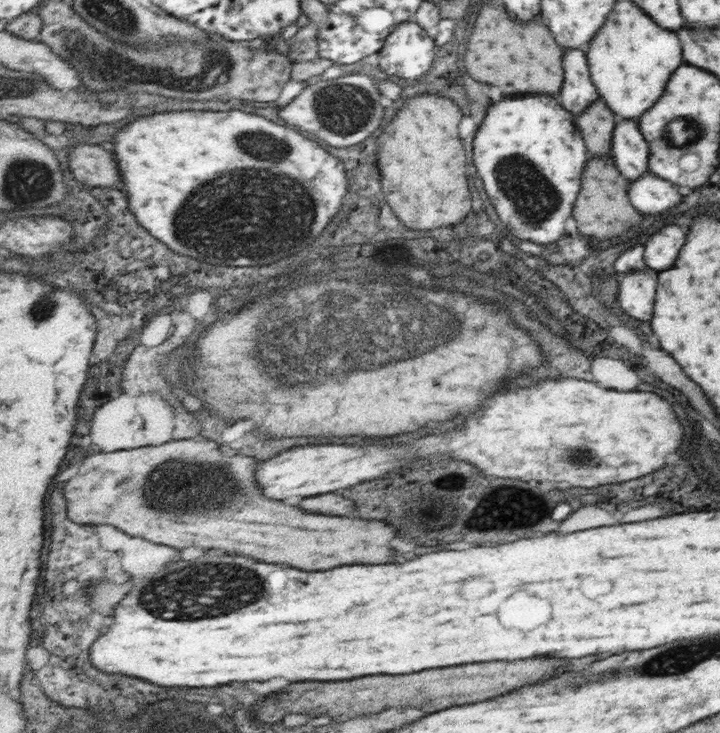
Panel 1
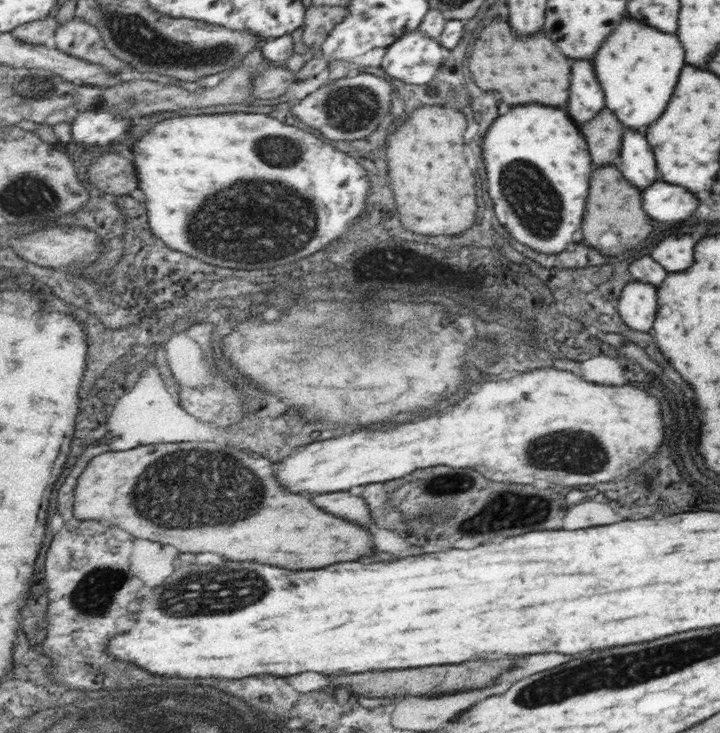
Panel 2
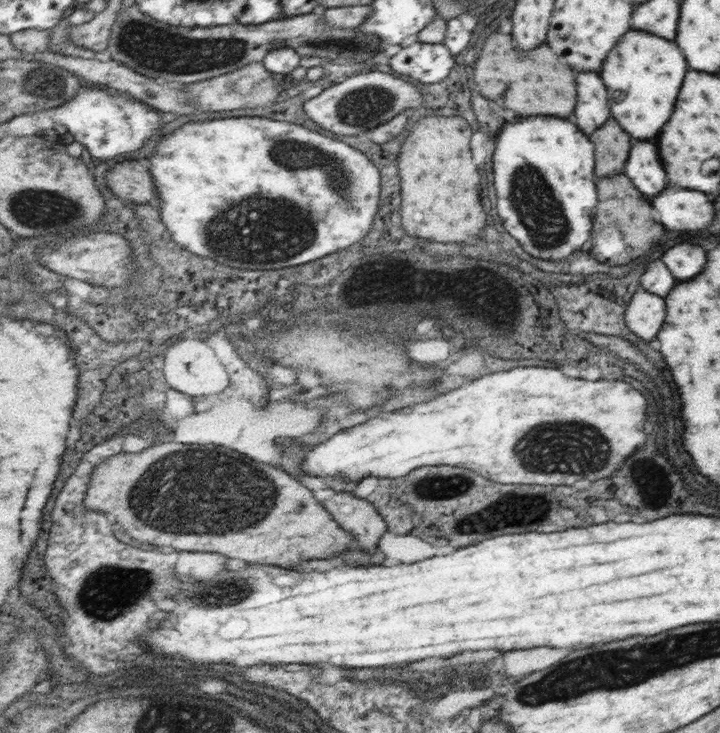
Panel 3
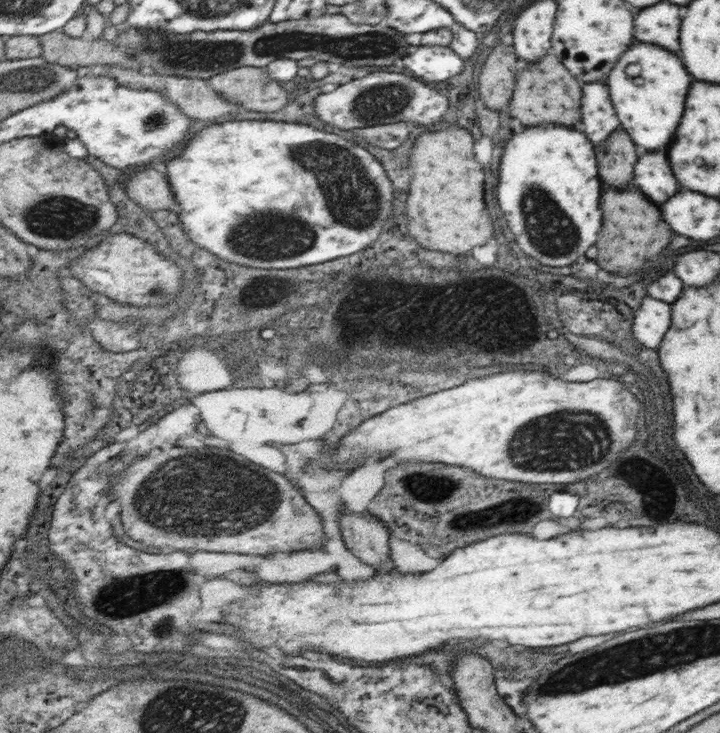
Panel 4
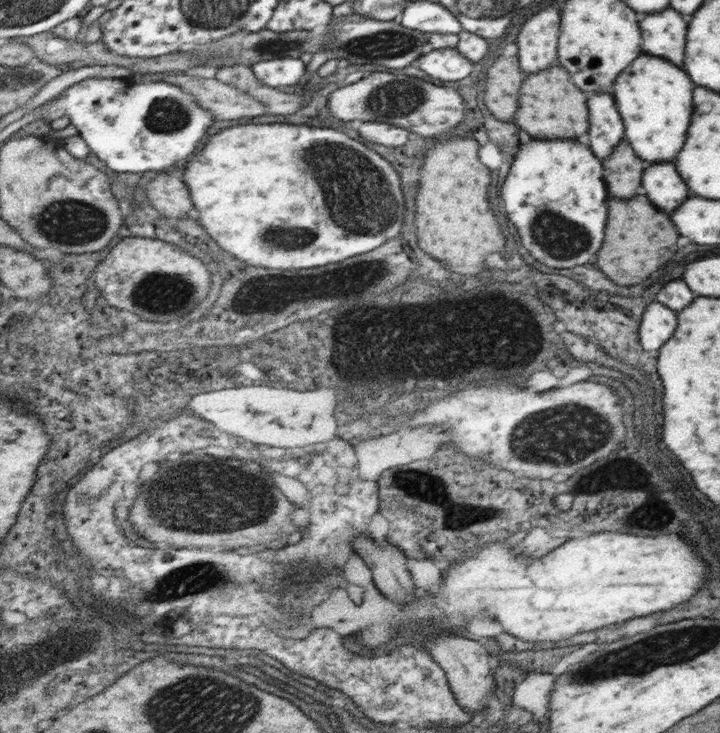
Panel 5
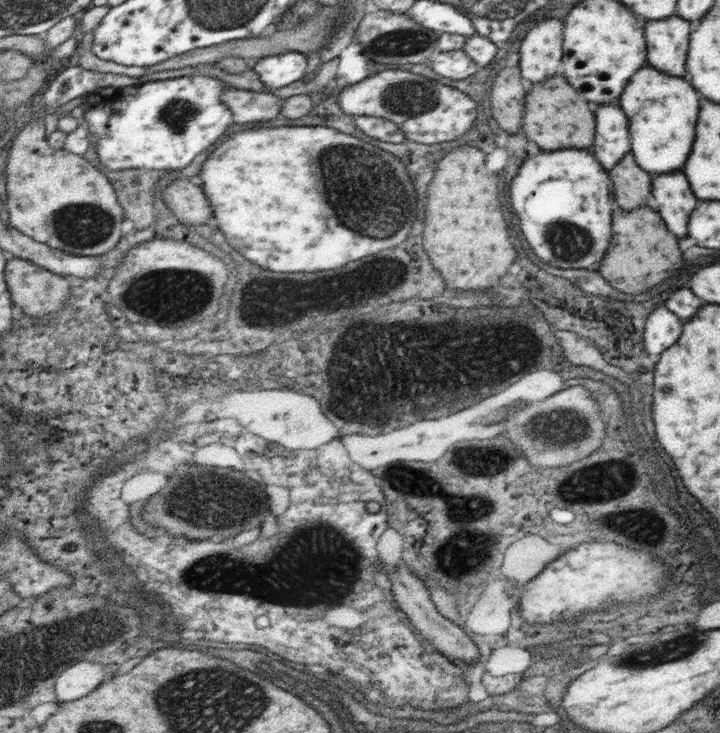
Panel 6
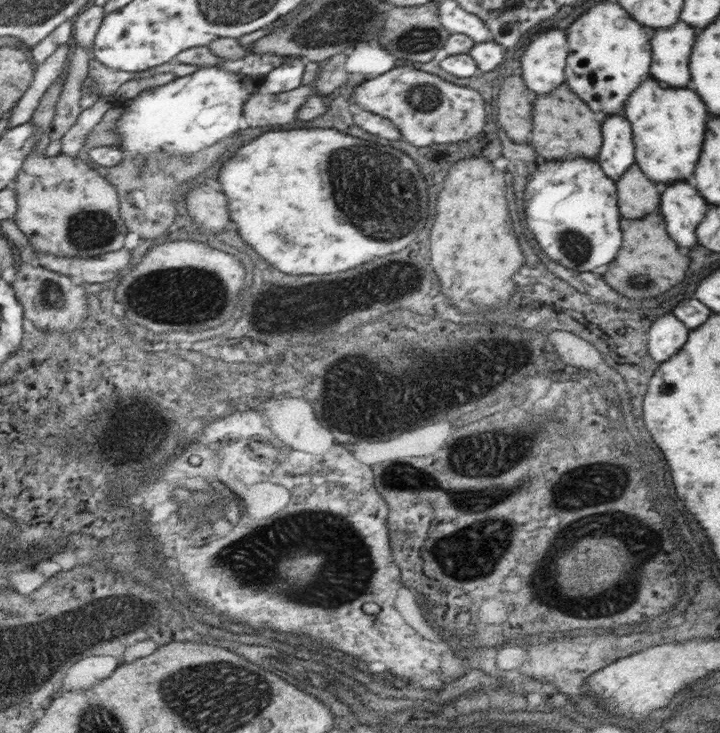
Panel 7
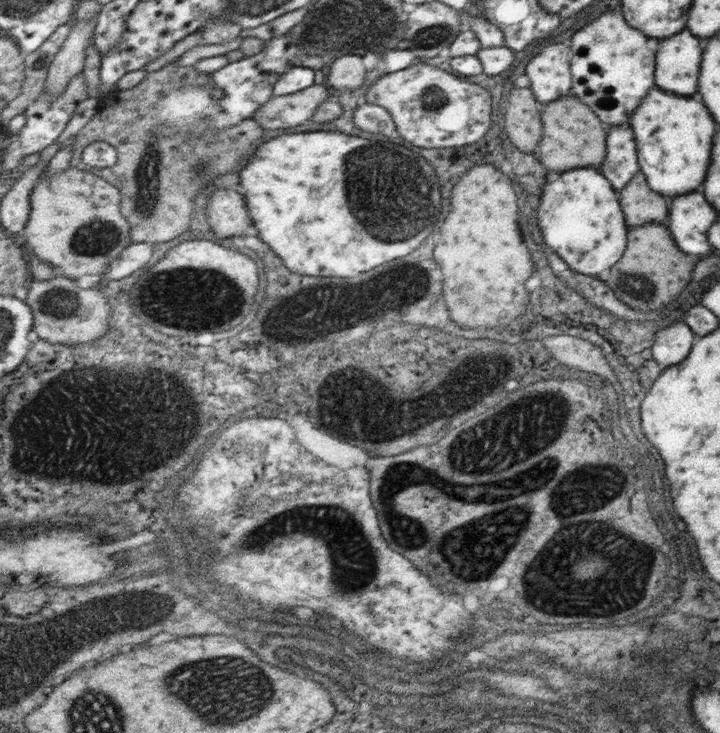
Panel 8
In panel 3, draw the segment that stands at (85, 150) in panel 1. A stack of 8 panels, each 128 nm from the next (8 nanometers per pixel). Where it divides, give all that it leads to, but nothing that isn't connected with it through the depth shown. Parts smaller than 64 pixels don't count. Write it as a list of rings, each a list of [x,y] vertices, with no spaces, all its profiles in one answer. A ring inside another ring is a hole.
[[[133,158],[124,159],[122,164],[116,162],[116,165],[108,170],[110,176],[104,180],[122,198],[130,199],[134,203],[148,204],[159,197],[156,179],[154,179],[152,168],[134,160]]]

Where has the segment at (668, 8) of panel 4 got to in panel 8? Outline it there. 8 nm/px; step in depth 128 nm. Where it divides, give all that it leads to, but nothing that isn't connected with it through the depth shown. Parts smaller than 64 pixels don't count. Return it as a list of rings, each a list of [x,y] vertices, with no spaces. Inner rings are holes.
[[[688,30],[682,36],[656,42],[658,46],[657,85],[664,92],[692,96],[698,92],[702,62],[700,40]]]

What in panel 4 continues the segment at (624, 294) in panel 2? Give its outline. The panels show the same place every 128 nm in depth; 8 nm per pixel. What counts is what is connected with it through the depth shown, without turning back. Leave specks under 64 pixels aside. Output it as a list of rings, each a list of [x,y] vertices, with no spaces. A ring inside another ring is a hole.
[[[643,295],[637,308],[635,319],[632,322],[634,336],[644,346],[657,349],[662,339],[664,339],[666,330],[672,324],[670,304]]]

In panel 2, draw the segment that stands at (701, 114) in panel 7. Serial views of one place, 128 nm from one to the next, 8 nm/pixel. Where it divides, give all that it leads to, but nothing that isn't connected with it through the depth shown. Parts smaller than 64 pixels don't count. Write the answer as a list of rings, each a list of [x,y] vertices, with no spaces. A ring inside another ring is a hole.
[[[632,18],[610,34],[610,44],[602,48],[602,56],[594,58],[593,64],[598,76],[602,76],[602,88],[606,88],[606,106],[622,116],[622,124],[640,132],[662,116],[684,66],[684,48],[674,34],[662,34]]]

